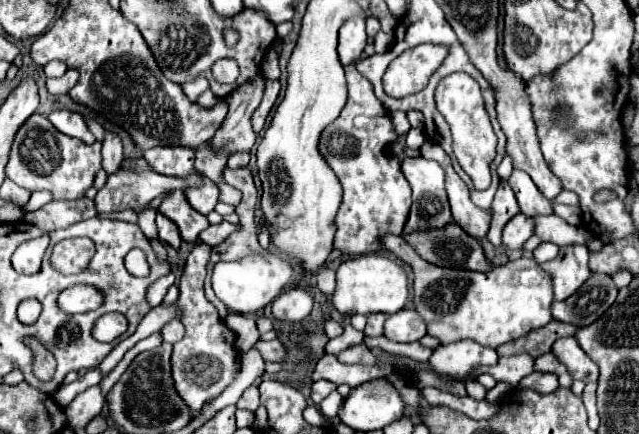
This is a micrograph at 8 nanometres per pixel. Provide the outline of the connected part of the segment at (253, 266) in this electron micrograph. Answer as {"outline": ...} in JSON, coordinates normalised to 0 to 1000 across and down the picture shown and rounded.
{"outline":[[[423,576],[416,590],[388,590],[372,604],[338,604],[332,627],[332,664],[338,682],[354,696],[354,710],[372,724],[397,724],[419,705],[441,664],[454,650],[457,613],[454,599]]]}

